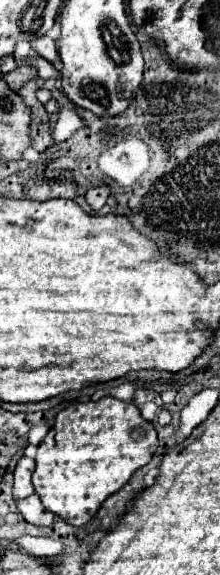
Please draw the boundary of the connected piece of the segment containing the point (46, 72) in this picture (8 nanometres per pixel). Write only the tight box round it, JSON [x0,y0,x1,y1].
[20,56,60,80]

